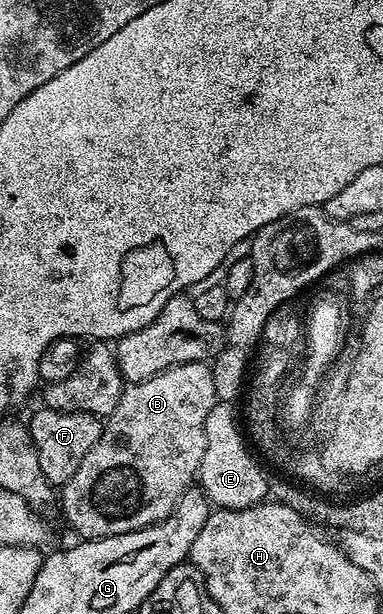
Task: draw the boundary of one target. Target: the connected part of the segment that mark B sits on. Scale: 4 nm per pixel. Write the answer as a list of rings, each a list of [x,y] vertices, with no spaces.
[[[193,360],[190,364],[177,364],[174,368],[165,368],[163,372],[144,382],[123,387],[116,410],[110,413],[105,421],[102,437],[96,442],[96,446],[92,446],[92,450],[88,450],[88,454],[84,454],[84,462],[80,462],[76,474],[72,474],[72,478],[68,478],[68,482],[60,488],[60,508],[62,504],[62,512],[66,515],[67,522],[79,532],[78,536],[87,540],[98,540],[112,535],[128,534],[130,531],[155,524],[170,515],[181,496],[195,483],[198,467],[206,449],[206,419],[215,403],[210,364],[200,360]]]

